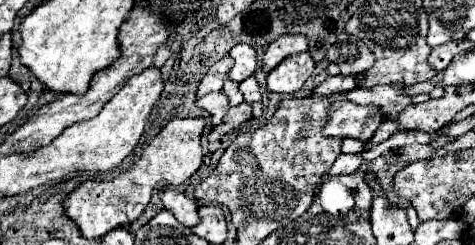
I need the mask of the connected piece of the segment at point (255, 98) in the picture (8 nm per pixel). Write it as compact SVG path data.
M249 76L247 80L243 80L243 82L239 84L239 88L241 88L243 96L245 96L245 102L249 102L249 104L251 104L251 108L253 108L253 116L255 116L255 118L259 118L263 110L261 110L261 94L259 94L259 84L257 84L255 76Z

